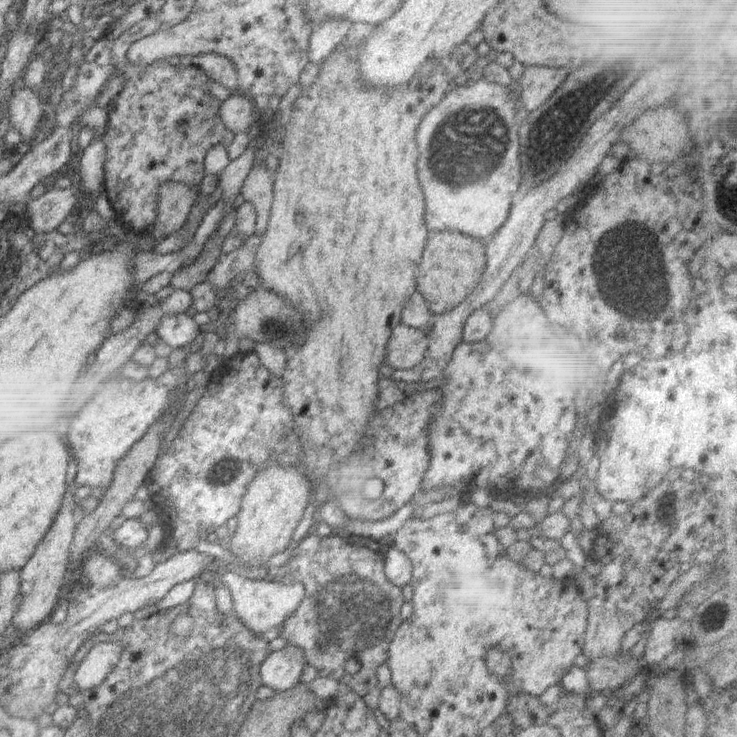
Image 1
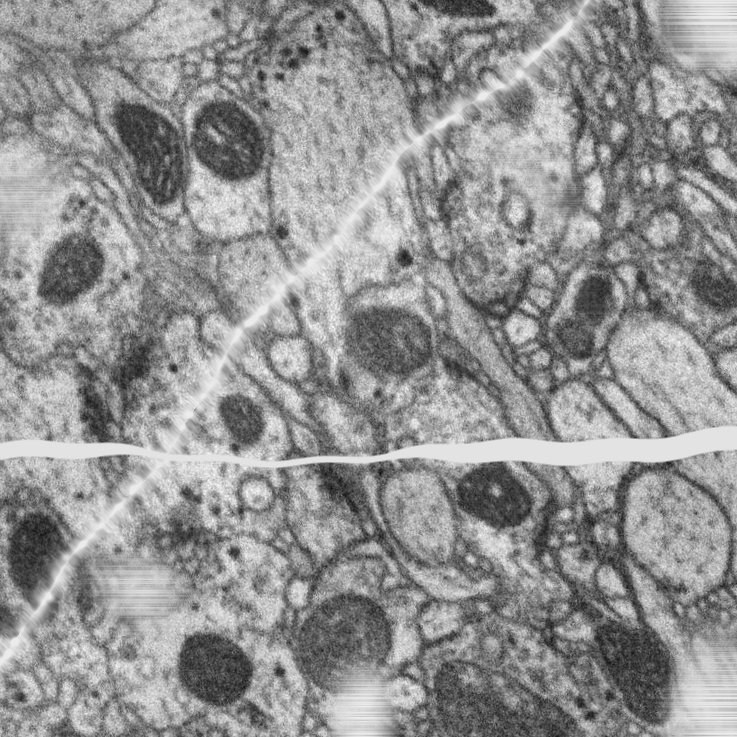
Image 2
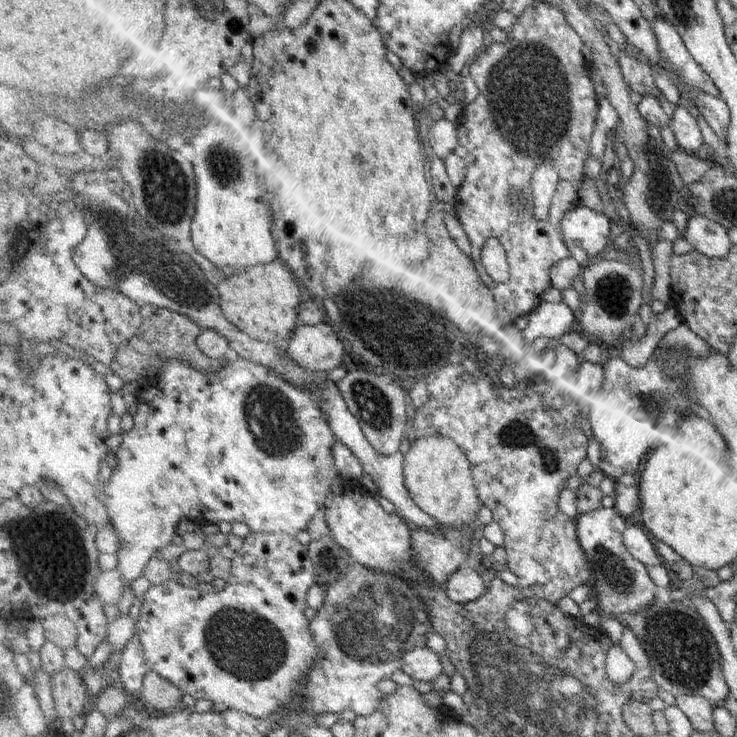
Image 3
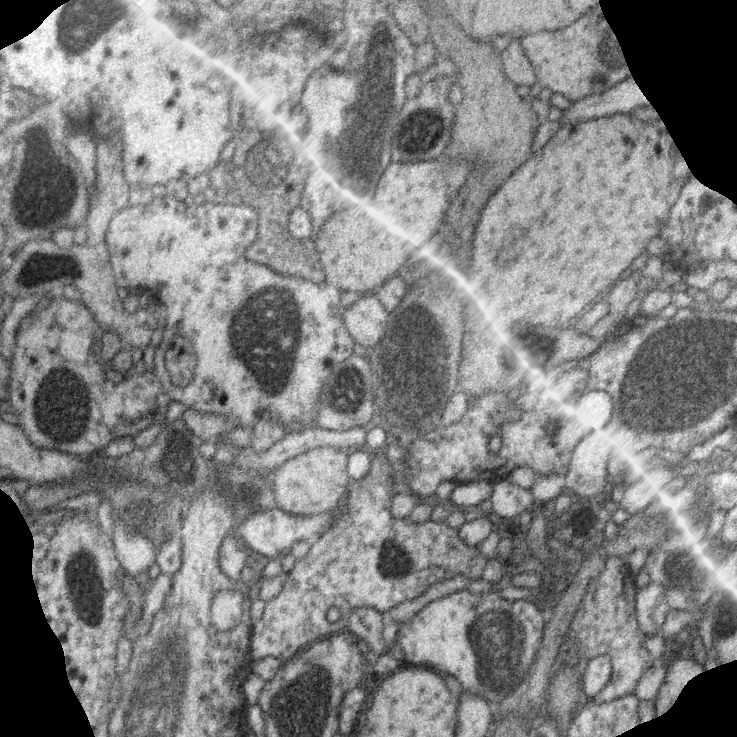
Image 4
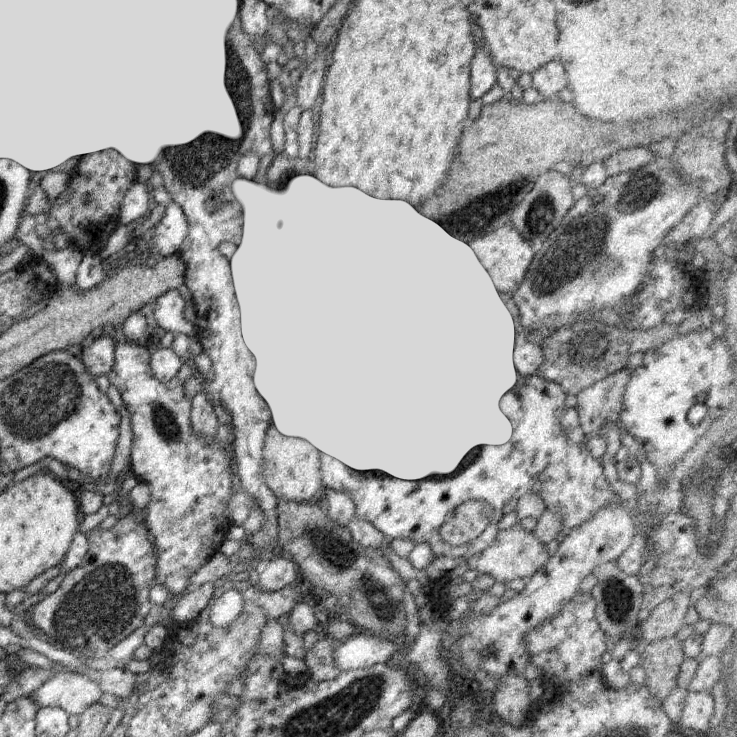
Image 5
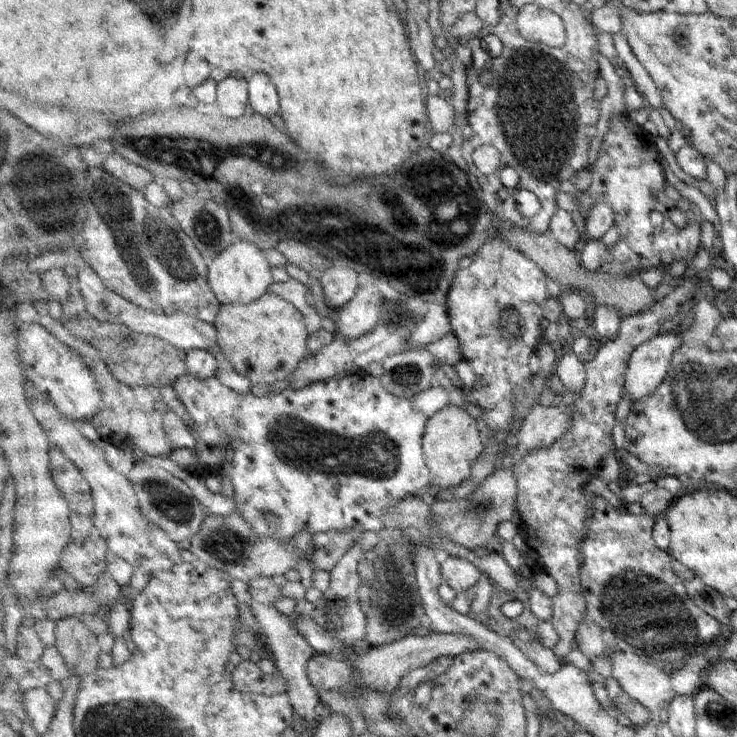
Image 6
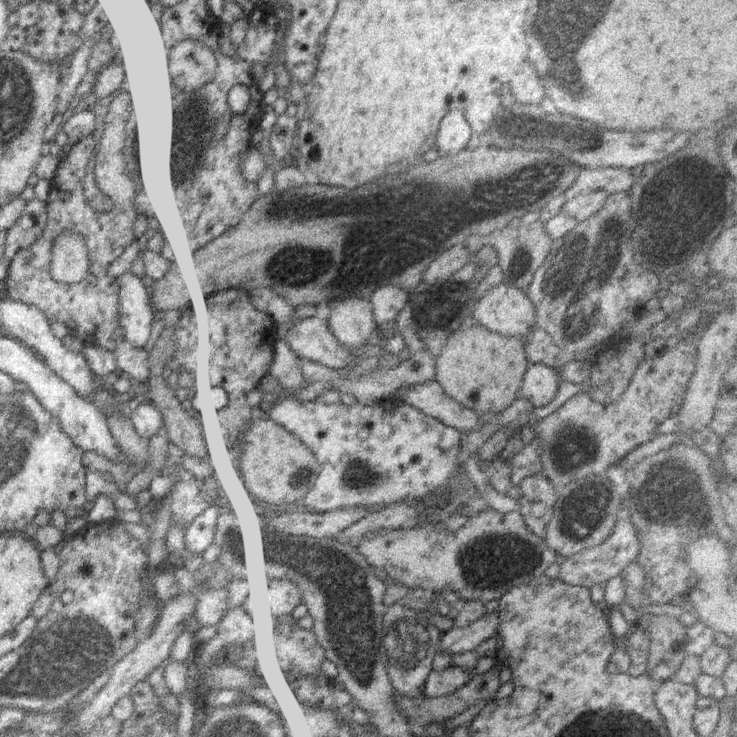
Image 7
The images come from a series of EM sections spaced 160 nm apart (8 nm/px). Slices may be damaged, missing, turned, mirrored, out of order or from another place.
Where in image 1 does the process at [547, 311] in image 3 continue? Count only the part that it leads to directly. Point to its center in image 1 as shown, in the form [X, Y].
[180, 331]

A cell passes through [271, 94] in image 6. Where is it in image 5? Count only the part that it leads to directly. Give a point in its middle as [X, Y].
[483, 78]

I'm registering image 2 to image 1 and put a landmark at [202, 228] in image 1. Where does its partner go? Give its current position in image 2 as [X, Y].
[482, 235]

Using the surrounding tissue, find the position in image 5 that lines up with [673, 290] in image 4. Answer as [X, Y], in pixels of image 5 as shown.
[285, 68]

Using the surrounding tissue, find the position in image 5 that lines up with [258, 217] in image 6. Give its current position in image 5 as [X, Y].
[478, 217]

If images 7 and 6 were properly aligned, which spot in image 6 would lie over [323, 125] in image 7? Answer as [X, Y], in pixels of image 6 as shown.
[405, 98]

